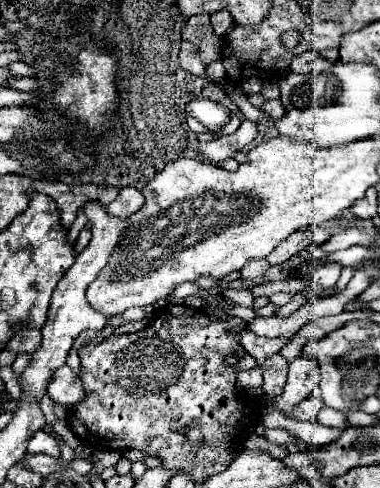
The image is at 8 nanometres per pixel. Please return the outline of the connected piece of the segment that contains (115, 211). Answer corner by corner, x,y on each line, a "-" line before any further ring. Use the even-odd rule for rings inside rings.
122,187
118,197
112,203
108,203
104,209
108,215
124,219
124,217
136,213
140,207
142,207
142,193
134,187

